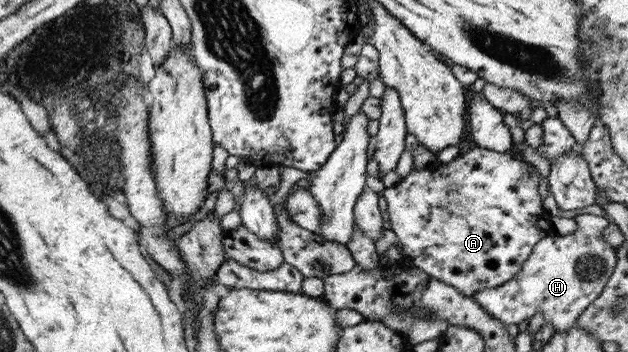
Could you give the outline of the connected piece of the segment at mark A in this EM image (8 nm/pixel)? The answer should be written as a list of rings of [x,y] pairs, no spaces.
[[[474,146],[447,164],[411,168],[394,186],[384,188],[381,202],[386,206],[391,230],[409,264],[471,297],[474,292],[498,287],[512,279],[536,242],[551,234],[551,215],[542,207],[536,190],[538,183],[540,173],[534,166],[527,166],[510,153]]]

